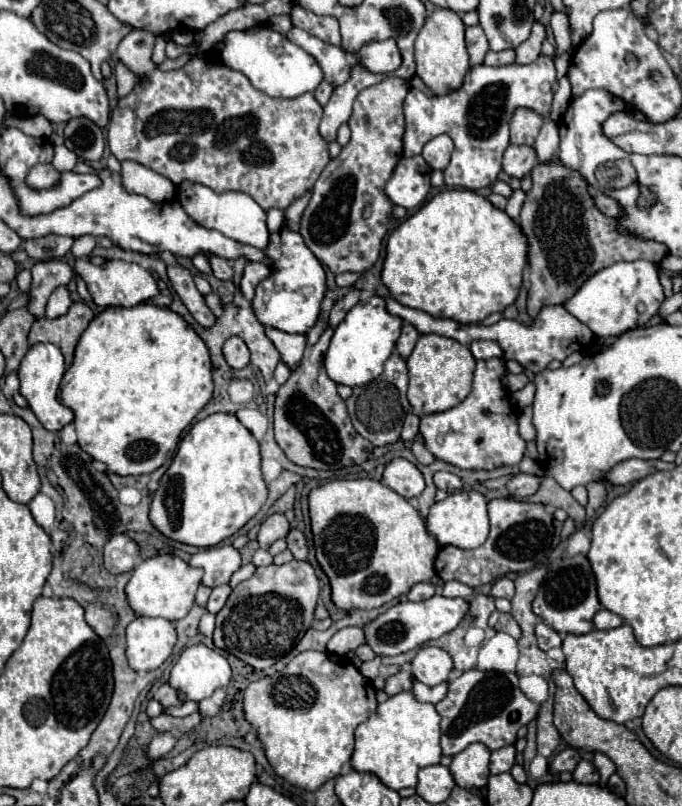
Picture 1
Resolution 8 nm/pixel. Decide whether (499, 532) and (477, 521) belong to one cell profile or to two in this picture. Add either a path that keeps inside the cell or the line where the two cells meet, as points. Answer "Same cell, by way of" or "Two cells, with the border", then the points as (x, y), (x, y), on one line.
Two cells, with the border (441, 546), (454, 545), (454, 547), (461, 547), (462, 549), (475, 549), (483, 545), (489, 537), (490, 518), (487, 510), (489, 502)

